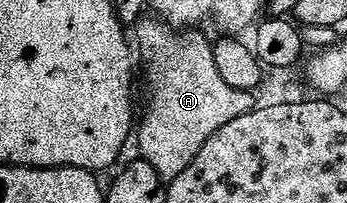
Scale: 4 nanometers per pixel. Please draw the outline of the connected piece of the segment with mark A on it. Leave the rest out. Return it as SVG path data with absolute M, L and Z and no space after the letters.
M144 17L134 27L134 43L139 58L141 55L148 66L148 79L152 82L148 116L138 127L139 154L154 165L161 179L171 181L186 173L202 145L206 145L222 125L230 125L234 117L253 110L253 96L242 89L230 89L230 85L222 81L222 73L218 73L218 65L214 65L213 44L196 31L179 35L170 24Z

